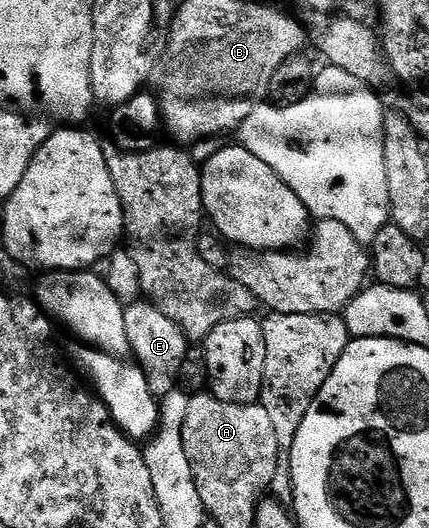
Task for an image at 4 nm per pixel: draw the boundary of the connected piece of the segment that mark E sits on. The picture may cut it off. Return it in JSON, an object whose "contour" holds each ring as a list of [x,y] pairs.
{"contour":[[[139,301],[129,304],[124,310],[124,333],[128,333],[130,355],[133,362],[142,368],[151,394],[161,397],[175,390],[179,386],[178,374],[182,371],[188,346],[180,325],[176,325],[176,321],[168,321],[168,317],[164,317],[164,313],[149,301]]]}

